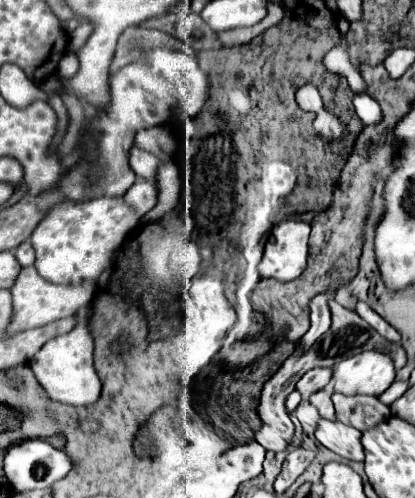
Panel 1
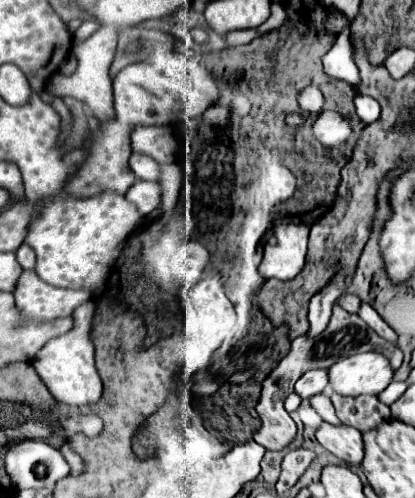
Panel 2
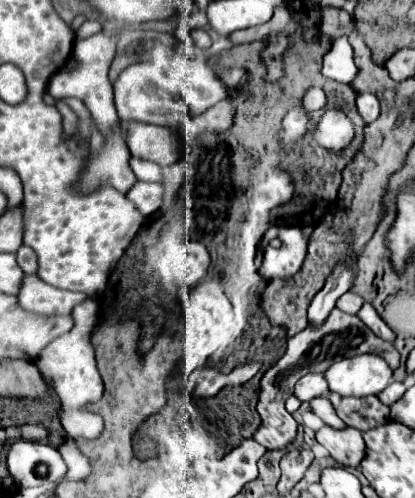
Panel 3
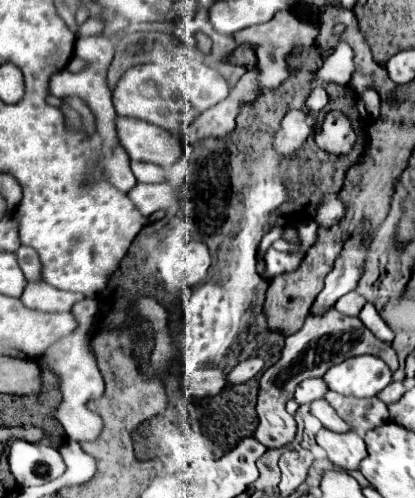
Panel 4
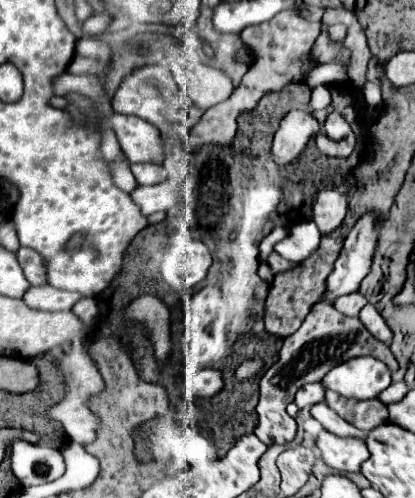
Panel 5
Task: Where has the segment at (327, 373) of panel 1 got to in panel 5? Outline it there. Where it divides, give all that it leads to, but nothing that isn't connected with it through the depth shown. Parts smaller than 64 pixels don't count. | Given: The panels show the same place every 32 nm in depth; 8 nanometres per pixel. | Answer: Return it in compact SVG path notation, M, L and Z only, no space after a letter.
M308 382L296 392L294 402L298 404L298 408L312 406L312 404L316 404L316 402L320 402L324 398L324 392L326 392L326 388L324 388L322 382Z

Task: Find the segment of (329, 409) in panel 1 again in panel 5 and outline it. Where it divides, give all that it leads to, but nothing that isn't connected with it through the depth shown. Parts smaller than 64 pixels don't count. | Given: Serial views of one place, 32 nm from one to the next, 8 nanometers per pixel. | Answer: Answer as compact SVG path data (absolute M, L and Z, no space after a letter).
M324 400L320 404L314 404L310 408L310 414L328 430L328 432L334 432L338 436L360 436L364 438L364 434L360 434L360 430L356 430L354 426L350 426L346 420L342 420Z

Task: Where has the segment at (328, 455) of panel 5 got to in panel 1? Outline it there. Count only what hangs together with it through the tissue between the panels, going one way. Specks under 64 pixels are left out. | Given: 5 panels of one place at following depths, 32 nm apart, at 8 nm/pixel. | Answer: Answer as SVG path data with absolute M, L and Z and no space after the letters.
M322 418L316 428L316 440L326 446L328 450L340 454L342 458L362 462L364 460L364 448L360 444L362 432L342 424L340 420L326 420Z

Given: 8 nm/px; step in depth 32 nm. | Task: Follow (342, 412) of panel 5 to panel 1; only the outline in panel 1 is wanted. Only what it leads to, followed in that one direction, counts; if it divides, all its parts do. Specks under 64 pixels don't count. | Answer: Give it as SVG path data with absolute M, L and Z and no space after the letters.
M332 394L332 402L336 408L336 418L362 432L390 416L390 408L384 406L376 396Z

